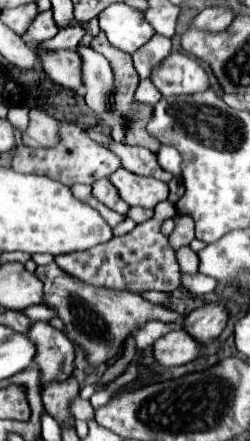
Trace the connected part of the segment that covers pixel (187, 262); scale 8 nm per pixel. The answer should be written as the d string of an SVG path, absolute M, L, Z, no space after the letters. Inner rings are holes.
M189 247L177 249L177 259L181 265L181 271L187 275L195 275L199 271L199 257L195 251L191 251Z

